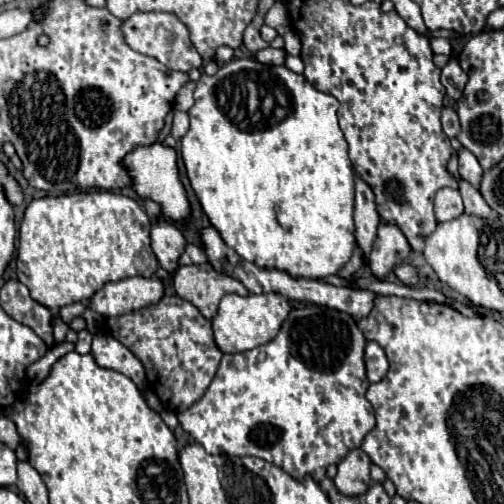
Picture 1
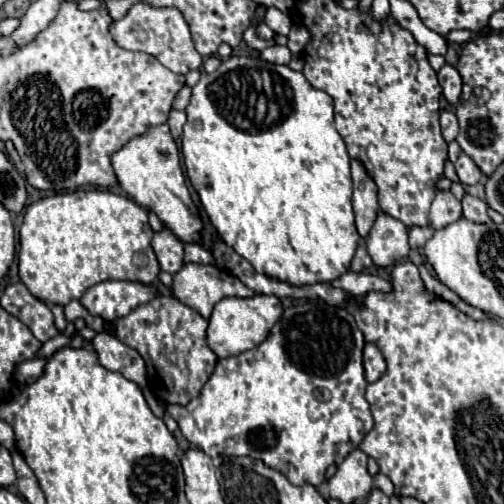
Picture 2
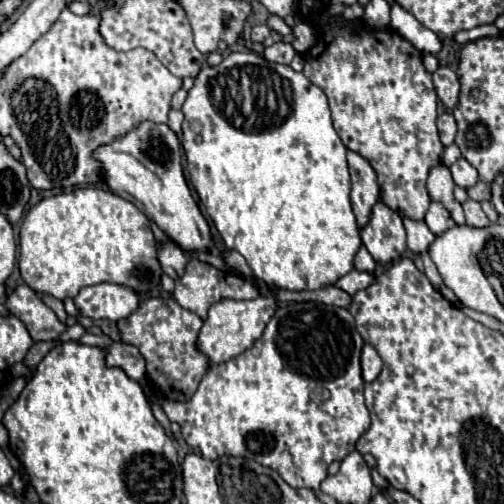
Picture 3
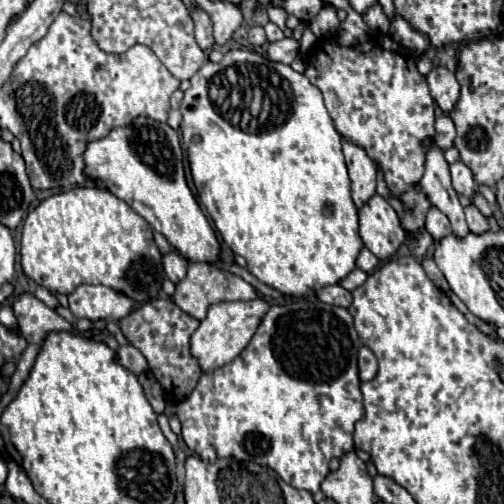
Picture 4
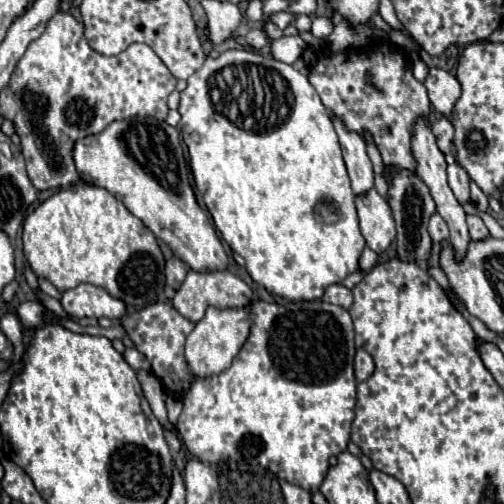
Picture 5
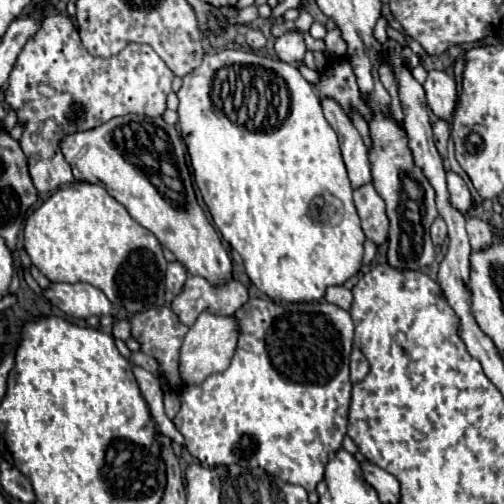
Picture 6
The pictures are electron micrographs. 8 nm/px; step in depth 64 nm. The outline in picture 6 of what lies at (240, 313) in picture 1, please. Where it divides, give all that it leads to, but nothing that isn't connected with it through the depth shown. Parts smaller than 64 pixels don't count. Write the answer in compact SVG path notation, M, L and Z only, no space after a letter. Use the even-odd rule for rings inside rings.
M200 314L196 324L190 326L188 334L184 336L184 344L180 348L180 358L178 358L178 368L182 382L192 386L192 384L202 384L210 374L224 372L234 356L238 342L238 322L234 316L214 316L214 314Z

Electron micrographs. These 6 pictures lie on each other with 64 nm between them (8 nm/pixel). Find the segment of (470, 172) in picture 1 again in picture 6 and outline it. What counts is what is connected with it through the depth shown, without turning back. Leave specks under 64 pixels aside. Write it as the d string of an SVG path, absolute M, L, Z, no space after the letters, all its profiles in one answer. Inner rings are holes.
M448 172L448 192L450 192L450 204L458 210L458 212L462 212L464 216L468 214L468 210L472 208L472 194L470 194L470 190L468 190L468 186L466 186L466 182L458 176L458 174L454 174L454 172Z

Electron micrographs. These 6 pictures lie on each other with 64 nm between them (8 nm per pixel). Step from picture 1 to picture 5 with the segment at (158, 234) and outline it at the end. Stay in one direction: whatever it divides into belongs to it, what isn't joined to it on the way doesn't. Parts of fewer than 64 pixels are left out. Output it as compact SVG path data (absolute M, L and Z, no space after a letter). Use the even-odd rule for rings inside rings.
M170 258L170 260L166 262L166 284L172 286L174 290L180 288L180 284L182 284L184 278L186 278L186 274L188 274L188 266L186 266L182 260Z

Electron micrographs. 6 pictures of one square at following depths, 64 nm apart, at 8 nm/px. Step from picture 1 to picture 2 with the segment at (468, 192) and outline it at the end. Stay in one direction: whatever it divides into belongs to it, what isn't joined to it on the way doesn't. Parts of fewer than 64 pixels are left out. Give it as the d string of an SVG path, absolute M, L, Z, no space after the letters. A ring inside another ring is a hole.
M466 194L462 198L462 214L466 220L472 220L476 224L488 224L490 218L486 214L486 202L480 198L474 198L470 194Z

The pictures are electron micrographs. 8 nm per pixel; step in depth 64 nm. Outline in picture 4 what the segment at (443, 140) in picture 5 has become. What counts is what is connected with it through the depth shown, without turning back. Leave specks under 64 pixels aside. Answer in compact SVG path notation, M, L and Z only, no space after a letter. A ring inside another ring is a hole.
M438 116L436 118L436 124L434 124L434 130L436 130L436 136L434 136L434 142L442 148L442 150L448 150L456 138L456 128L454 128L454 122L450 116Z

